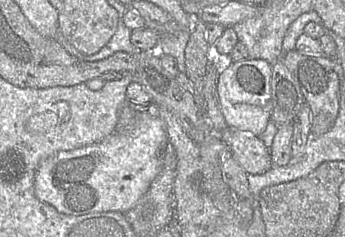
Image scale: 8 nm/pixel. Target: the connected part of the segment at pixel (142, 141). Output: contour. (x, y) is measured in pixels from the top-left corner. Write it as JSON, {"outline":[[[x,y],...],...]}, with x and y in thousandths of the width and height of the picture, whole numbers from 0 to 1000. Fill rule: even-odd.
{"outline":[[[446,468],[397,473],[380,553],[330,557],[296,595],[174,637],[122,679],[101,734],[101,827],[191,907],[296,890],[365,899],[464,730],[487,612],[470,502]]]}

